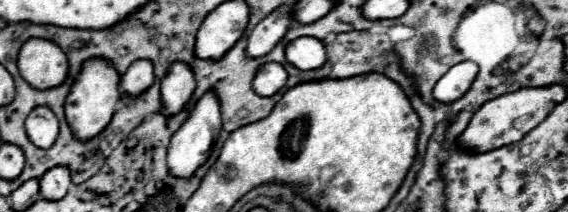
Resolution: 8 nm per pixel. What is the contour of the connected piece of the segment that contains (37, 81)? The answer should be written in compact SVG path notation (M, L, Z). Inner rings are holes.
M29 39L19 51L19 73L35 89L51 89L67 77L67 57L47 39Z

